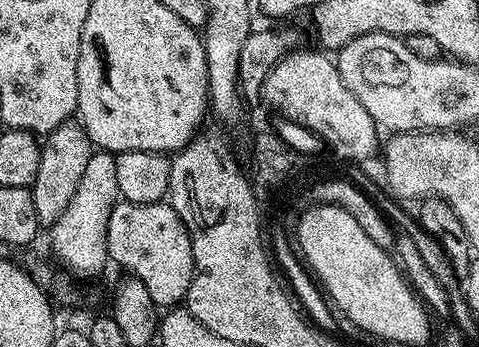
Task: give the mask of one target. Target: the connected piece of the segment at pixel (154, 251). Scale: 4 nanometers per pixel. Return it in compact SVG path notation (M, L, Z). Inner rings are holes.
M120 200L109 215L107 255L145 283L156 307L178 306L193 283L195 264L189 231L170 203L142 205Z

